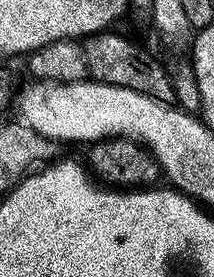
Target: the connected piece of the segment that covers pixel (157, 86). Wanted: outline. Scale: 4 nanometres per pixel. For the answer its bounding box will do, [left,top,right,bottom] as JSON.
[82,32,176,103]

